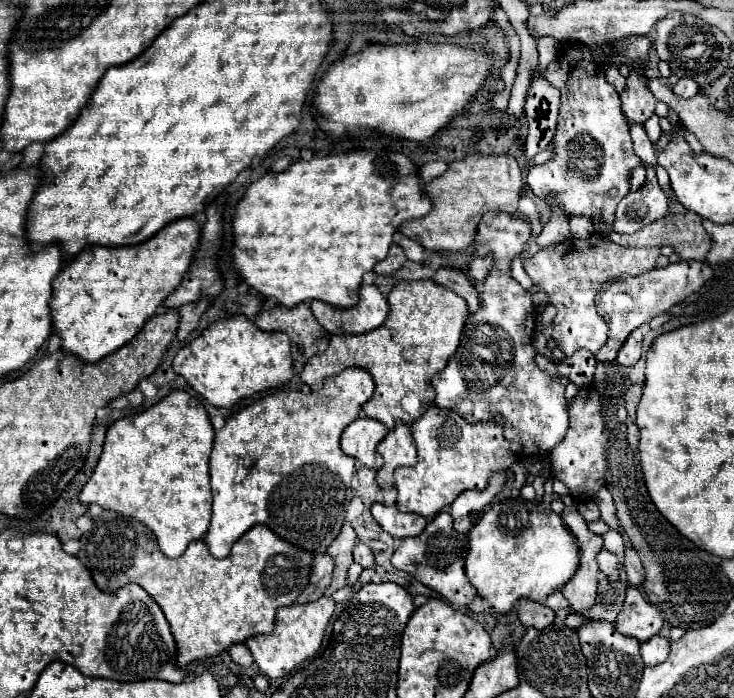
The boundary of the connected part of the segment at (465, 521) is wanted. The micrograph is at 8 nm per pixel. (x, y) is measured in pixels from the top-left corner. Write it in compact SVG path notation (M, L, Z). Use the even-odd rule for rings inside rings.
M497 473L493 475L485 491L463 491L449 507L449 515L453 519L453 531L461 535L467 533L473 527L473 517L485 513L489 501L493 501L493 497L503 489L505 481L507 473Z

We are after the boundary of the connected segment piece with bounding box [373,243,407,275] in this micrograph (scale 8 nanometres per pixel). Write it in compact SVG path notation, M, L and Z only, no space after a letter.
M393 243L391 249L389 249L389 253L387 253L387 259L383 259L381 263L377 263L377 265L373 267L373 271L375 271L377 275L389 275L389 273L395 273L405 261L407 261L405 253L399 249L399 245Z

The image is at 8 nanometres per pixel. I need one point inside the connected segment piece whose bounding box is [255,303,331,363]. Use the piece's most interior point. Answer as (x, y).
(308, 338)

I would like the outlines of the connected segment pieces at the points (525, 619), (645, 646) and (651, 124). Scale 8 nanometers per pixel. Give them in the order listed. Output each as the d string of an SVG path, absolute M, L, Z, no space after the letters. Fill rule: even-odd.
M523 599L523 601L519 601L517 611L519 611L519 619L521 619L523 627L527 627L527 629L529 627L533 627L533 629L549 627L549 607L547 605Z
M655 635L651 637L649 641L641 643L641 657L643 657L643 663L645 665L659 665L667 659L669 655L669 639L661 637L661 635Z
M653 115L647 123L645 123L645 131L647 131L647 137L651 143L657 143L659 141L659 135L661 135L661 127L659 127L659 117Z

